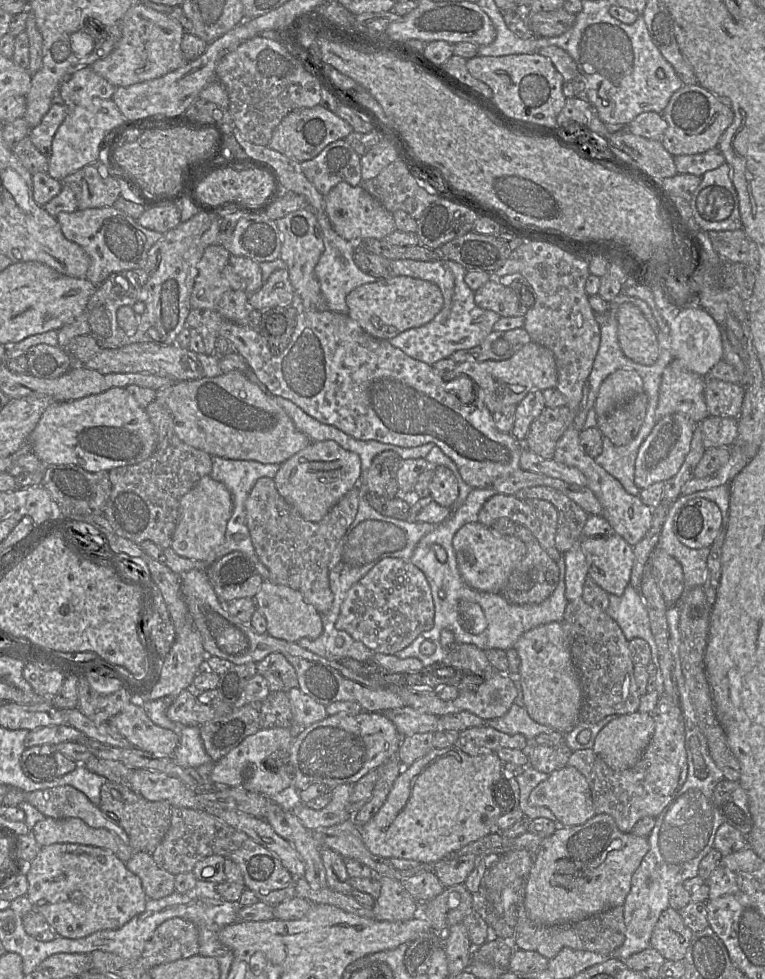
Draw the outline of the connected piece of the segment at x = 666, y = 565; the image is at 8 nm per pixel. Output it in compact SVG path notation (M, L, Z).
M660 547L652 552L650 563L667 607L675 606L685 590L682 565Z

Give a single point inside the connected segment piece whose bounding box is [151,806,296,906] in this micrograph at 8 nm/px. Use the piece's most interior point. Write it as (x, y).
(193, 835)

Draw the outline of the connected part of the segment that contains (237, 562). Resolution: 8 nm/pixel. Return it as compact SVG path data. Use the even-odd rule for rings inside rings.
M240 551L218 559L206 570L206 574L223 603L254 598L264 581L253 562Z

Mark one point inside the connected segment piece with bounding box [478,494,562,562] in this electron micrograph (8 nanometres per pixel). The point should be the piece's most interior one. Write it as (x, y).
(540, 517)

